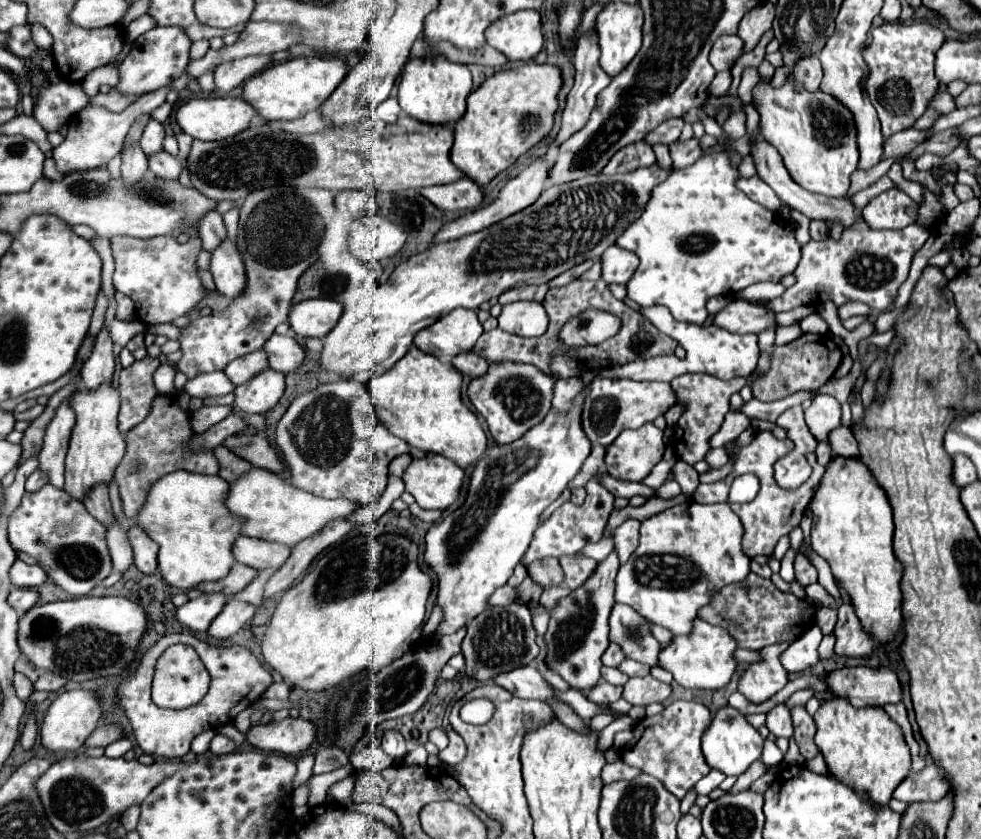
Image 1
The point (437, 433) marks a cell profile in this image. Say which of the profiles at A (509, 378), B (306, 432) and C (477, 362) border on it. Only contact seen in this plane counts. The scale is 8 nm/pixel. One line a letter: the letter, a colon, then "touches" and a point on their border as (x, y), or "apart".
A: touches (487, 433)
B: touches (390, 432)
C: touches (454, 367)

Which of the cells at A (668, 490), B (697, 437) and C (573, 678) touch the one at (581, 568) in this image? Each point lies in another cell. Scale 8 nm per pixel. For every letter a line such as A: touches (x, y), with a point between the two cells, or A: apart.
A: apart
B: apart
C: touches (586, 578)

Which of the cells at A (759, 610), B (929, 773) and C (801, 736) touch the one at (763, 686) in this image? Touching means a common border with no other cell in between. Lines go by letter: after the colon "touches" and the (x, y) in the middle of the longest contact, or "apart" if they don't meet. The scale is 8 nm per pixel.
A: touches (775, 643)
B: apart
C: apart

